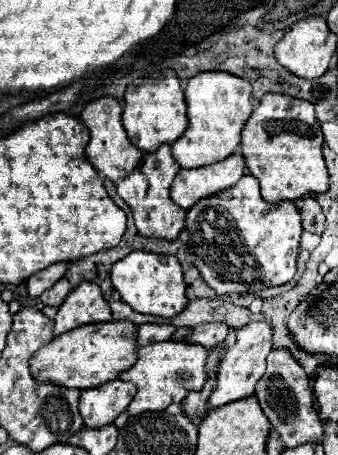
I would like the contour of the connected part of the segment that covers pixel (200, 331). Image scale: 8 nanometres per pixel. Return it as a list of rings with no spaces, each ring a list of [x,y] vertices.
[[[226,322],[198,324],[192,328],[192,334],[186,340],[194,342],[194,344],[202,344],[204,348],[214,348],[214,346],[222,344],[230,332],[232,332],[232,328]]]

